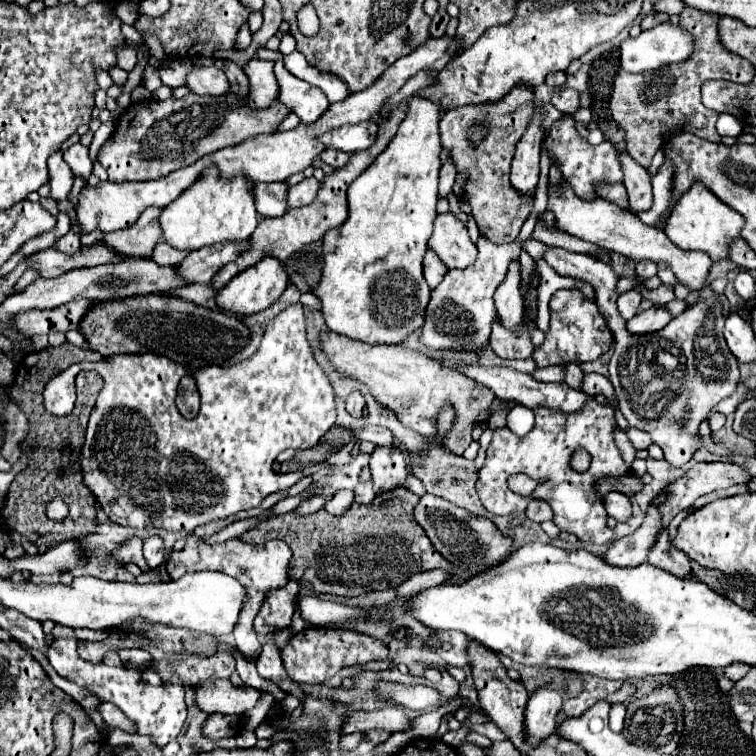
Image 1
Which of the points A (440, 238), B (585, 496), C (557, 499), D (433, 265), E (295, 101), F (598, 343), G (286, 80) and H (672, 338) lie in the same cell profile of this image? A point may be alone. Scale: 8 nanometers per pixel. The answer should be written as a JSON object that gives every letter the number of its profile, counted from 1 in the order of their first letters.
{"A":1,"B":2,"C":2,"D":3,"E":4,"F":5,"G":4,"H":6}

